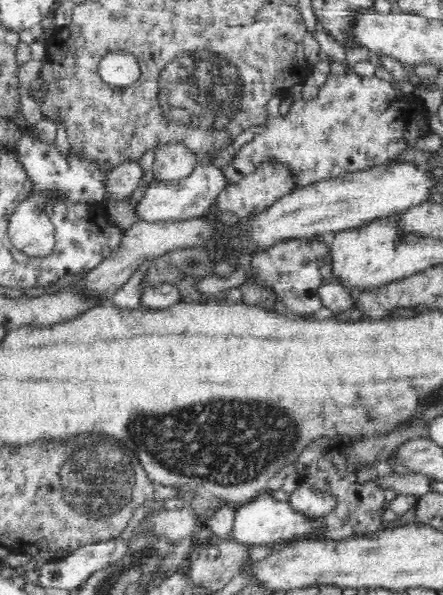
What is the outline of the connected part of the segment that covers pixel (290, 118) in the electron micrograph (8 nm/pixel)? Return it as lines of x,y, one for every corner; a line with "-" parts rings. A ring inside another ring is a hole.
328,74
317,99
292,102
289,115
268,118
263,132
244,143
231,164
221,167
227,182
240,181
266,158
290,164
299,175
297,188
389,163
412,148
404,135
406,119
402,117
406,115
402,111
412,107
406,101
402,103
402,95
410,92
405,85
391,84
376,76

